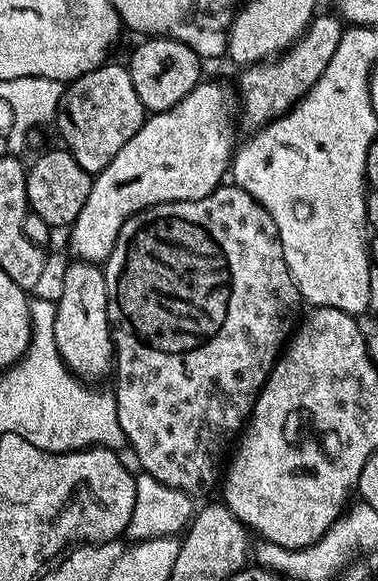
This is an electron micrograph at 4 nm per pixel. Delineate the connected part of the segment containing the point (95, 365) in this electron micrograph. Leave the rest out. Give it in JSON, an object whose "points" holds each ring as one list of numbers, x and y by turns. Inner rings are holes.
{"points":[[74,259,73,265,65,272,65,277,61,280,61,297,56,297,57,313,55,314,55,344,59,346,59,354,63,358,63,362,69,367,70,372,82,382,97,382,93,380,101,380,105,375,112,373,115,368,115,353,113,351,113,332,109,328,109,311,107,311,107,278,105,277,105,269,101,264,89,264,86,260]]}

